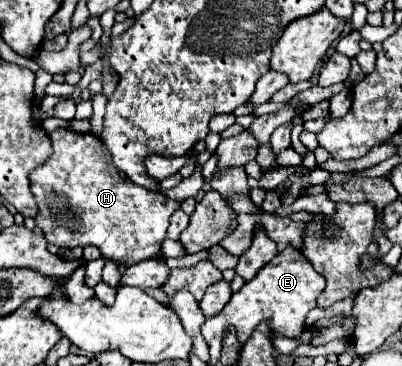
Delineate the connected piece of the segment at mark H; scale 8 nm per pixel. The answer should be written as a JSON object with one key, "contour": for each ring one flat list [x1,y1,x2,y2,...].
{"contour":[[57,128,55,132,49,134,49,138,53,142,53,156,49,158,47,164,39,166,31,174,31,190,39,206,35,222,43,230,47,242,59,248,75,248,75,246,85,248,91,244,101,250,103,258,125,268,157,256,161,252,161,242,167,238,169,218,181,204,177,200,167,198,161,192,145,190,129,182,129,178,125,178,125,174,121,174,121,170,113,166,109,150,95,134,91,132,79,134,67,128]]}

